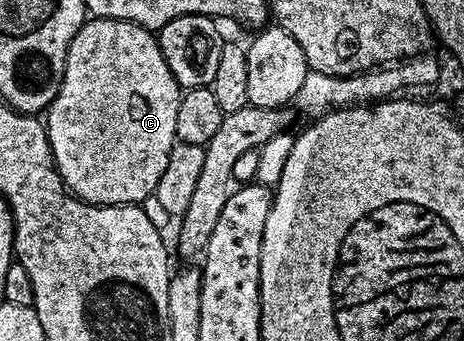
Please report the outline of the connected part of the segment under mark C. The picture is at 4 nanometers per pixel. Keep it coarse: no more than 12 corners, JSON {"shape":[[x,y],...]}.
{"shape":[[88,19],[45,113],[89,204],[155,194],[181,89],[156,33]]}

